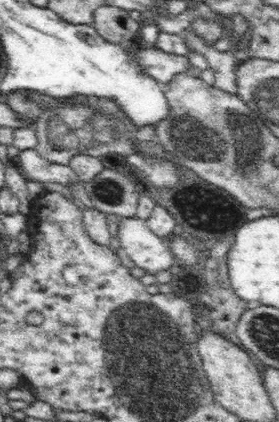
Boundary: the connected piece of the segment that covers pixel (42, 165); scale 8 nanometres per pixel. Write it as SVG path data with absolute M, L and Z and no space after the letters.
M22 149L19 152L20 167L25 175L39 183L61 183L70 187L74 181L79 181L78 174L69 165L58 165L45 160L35 149Z

